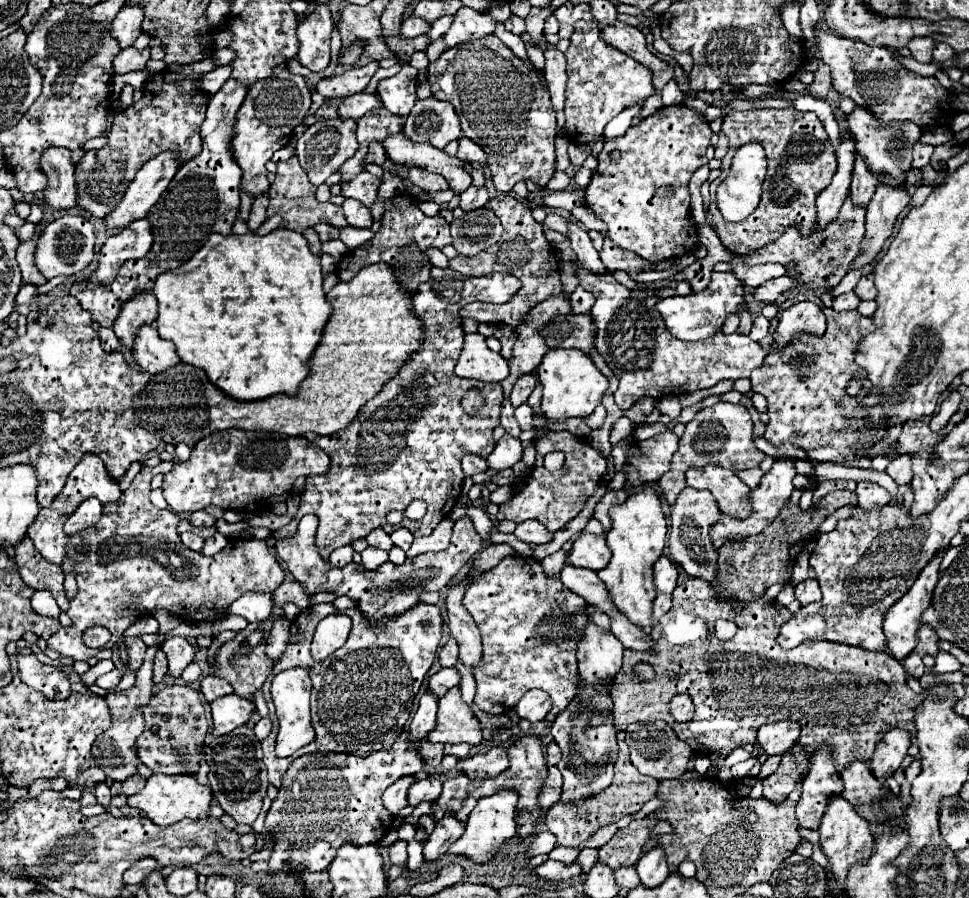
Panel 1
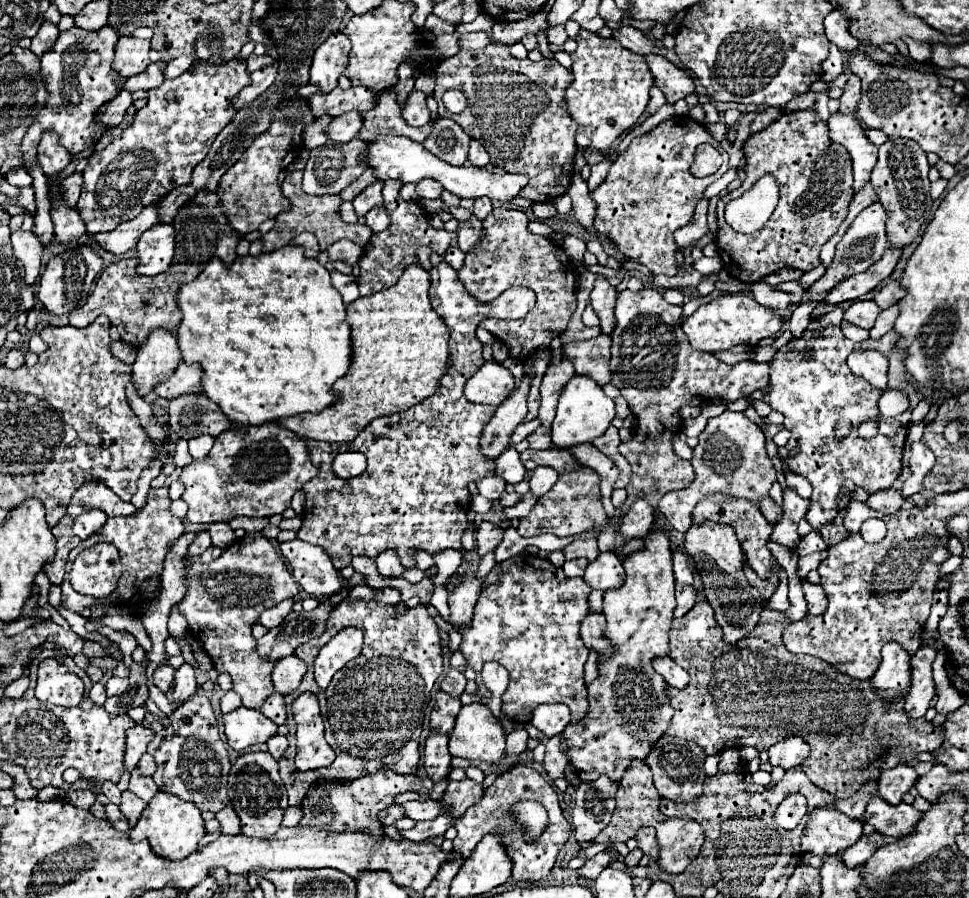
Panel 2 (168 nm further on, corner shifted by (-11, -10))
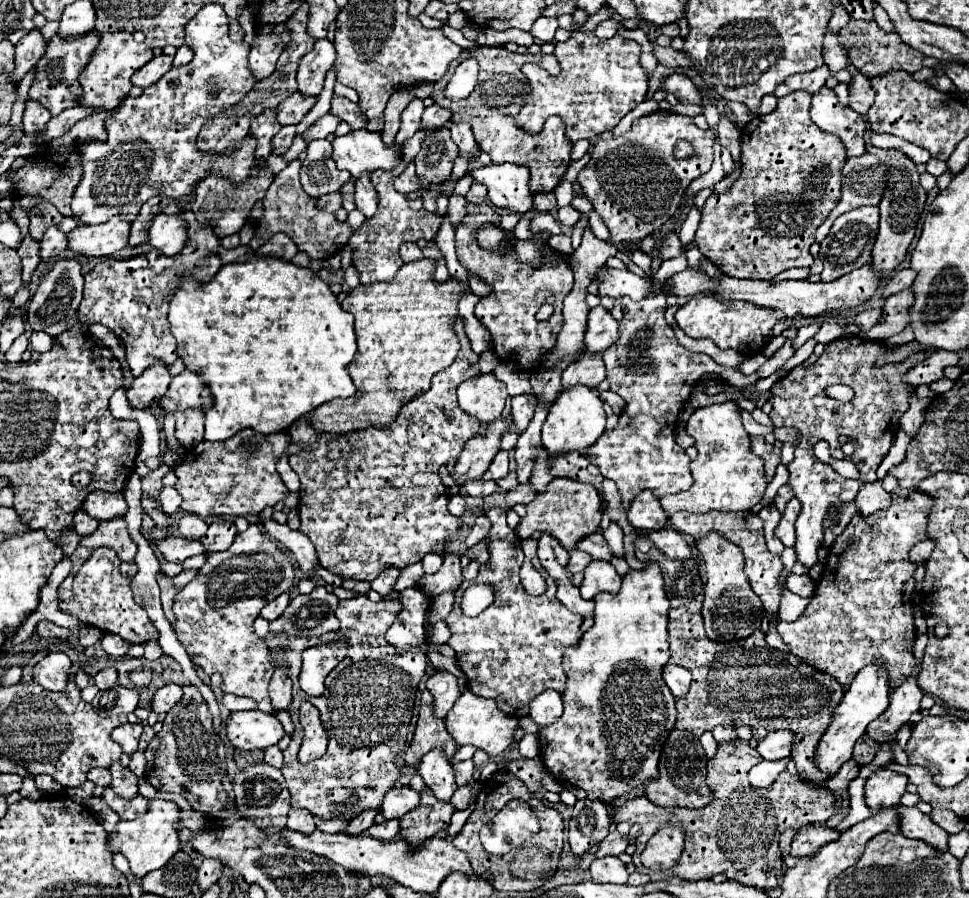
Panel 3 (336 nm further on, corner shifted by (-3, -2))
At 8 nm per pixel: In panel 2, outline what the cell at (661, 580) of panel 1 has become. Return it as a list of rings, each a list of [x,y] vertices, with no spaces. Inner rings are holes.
[[[674,552],[672,554],[674,562],[674,576],[682,584],[692,584],[692,566],[690,566],[690,556],[684,552]]]

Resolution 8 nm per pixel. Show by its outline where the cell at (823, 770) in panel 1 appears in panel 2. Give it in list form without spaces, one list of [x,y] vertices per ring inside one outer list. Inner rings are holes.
[[[818,808],[814,810],[802,834],[802,852],[816,856],[836,854],[850,848],[862,836],[862,824],[838,810]]]

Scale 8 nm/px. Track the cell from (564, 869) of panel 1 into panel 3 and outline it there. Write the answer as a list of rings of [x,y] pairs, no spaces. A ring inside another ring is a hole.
[[[610,832],[600,844],[598,844],[598,850],[596,850],[596,858],[606,858],[606,856],[618,856],[626,850],[628,846],[628,836],[620,834],[620,832]]]

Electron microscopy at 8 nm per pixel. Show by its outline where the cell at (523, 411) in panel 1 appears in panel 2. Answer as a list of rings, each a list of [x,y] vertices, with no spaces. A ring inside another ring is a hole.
[[[538,428],[534,434],[528,436],[528,448],[530,450],[550,450],[550,428]]]

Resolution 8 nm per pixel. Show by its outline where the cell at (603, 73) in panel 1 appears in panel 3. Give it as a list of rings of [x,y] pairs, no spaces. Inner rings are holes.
[[[572,32],[572,36],[566,42],[558,42],[554,56],[558,58],[562,72],[560,76],[550,76],[548,72],[544,72],[542,68],[538,68],[536,64],[526,64],[522,66],[524,76],[528,78],[532,92],[528,94],[524,108],[520,110],[516,122],[518,126],[522,126],[528,132],[538,132],[544,124],[544,120],[548,116],[560,116],[566,124],[566,136],[576,142],[580,138],[586,140],[594,140],[596,136],[600,136],[606,130],[612,130],[622,116],[626,116],[632,108],[636,108],[636,104],[640,104],[646,96],[646,88],[648,88],[648,76],[642,70],[638,58],[640,58],[640,44],[634,40],[624,40],[622,36],[612,36],[608,40],[600,40],[594,32]]]

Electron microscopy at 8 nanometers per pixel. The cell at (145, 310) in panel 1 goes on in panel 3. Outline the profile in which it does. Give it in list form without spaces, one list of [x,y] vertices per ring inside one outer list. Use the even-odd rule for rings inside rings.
[[[156,362],[144,370],[144,374],[136,376],[132,386],[126,390],[126,396],[134,408],[150,406],[158,396],[162,396],[170,384],[170,372],[164,362]]]

